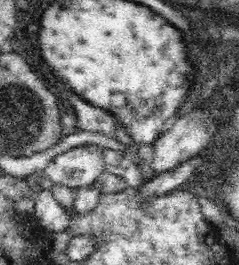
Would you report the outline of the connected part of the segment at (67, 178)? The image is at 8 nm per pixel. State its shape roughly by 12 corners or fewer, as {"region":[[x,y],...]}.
{"region":[[83,145],[51,161],[43,175],[71,191],[105,175],[103,147]]}

